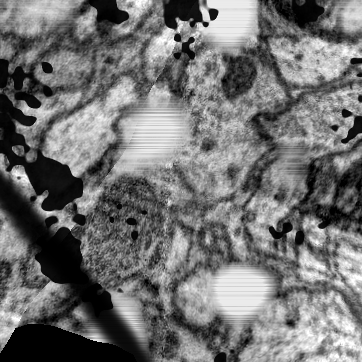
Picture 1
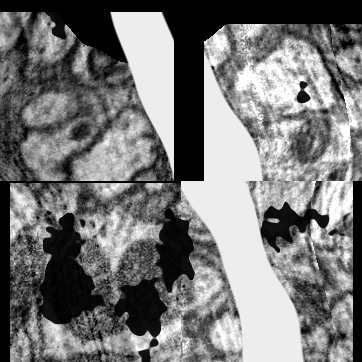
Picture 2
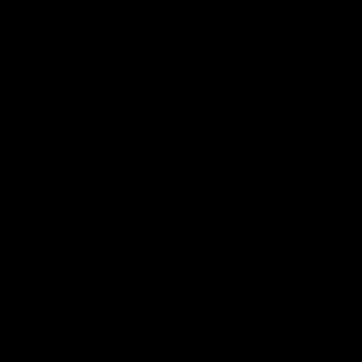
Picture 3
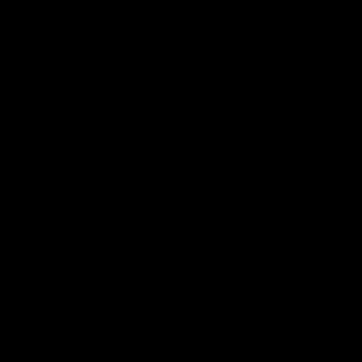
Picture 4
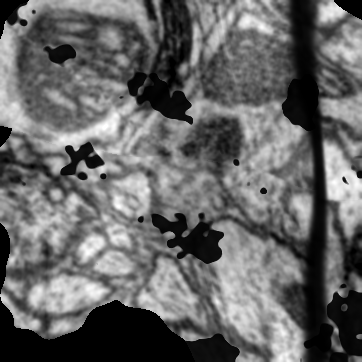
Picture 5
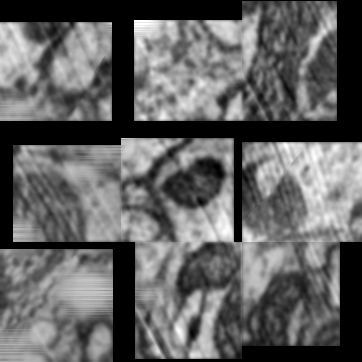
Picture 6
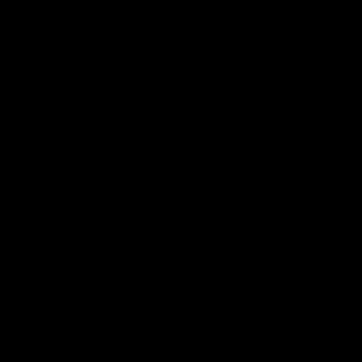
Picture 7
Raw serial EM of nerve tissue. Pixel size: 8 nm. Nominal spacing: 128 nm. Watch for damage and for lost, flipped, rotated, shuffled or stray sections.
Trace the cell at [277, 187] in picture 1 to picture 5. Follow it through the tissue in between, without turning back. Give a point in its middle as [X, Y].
[172, 297]

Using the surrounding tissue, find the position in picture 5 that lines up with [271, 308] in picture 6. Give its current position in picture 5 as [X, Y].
[356, 97]

